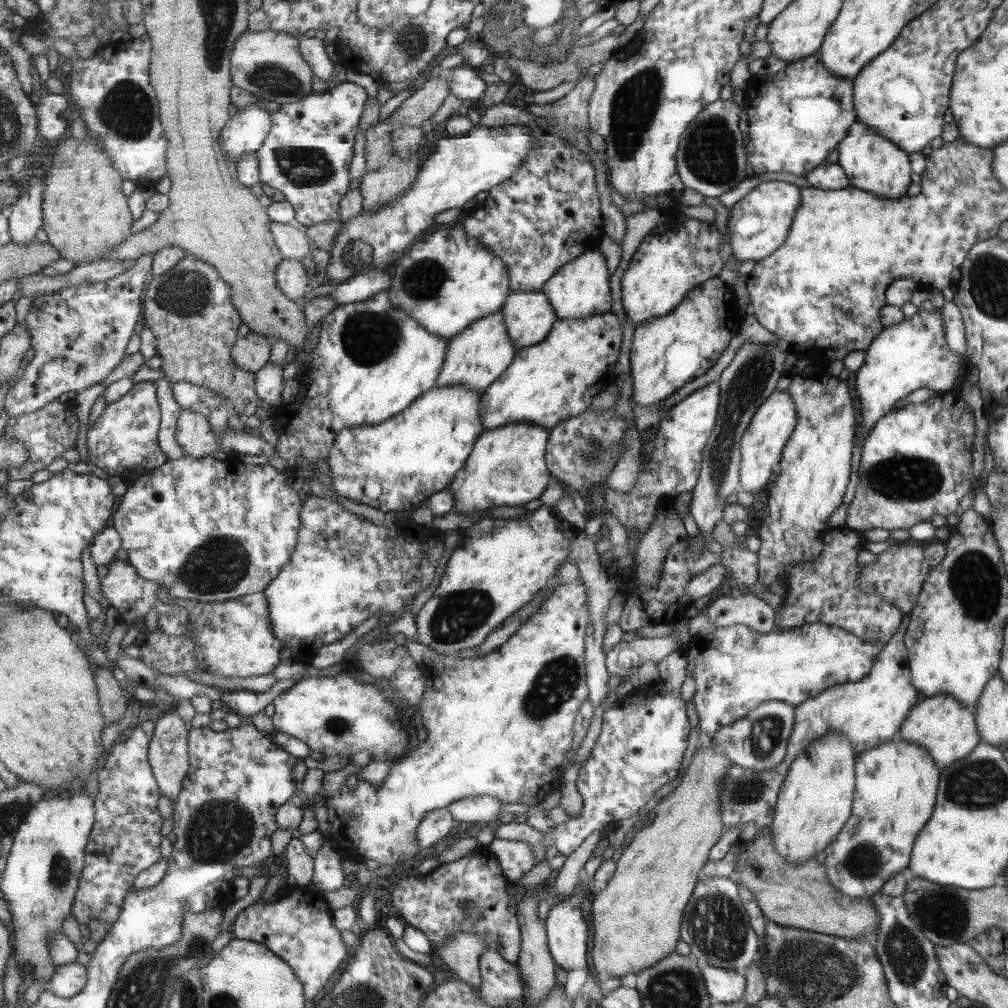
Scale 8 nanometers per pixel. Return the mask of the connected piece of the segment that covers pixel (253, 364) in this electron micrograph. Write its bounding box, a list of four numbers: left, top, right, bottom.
[232,332,273,373]

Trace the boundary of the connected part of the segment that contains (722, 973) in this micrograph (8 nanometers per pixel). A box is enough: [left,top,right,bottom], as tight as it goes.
[699,966,746,1004]

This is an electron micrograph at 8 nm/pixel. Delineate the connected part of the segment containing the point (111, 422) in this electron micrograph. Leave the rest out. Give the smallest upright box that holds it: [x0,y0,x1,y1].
[86,382,170,486]

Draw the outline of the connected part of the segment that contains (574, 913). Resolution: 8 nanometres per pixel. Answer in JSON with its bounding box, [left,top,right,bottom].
[544,898,589,972]

